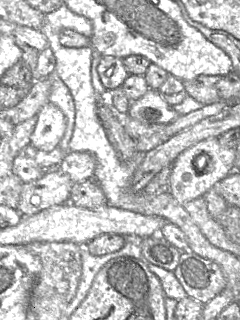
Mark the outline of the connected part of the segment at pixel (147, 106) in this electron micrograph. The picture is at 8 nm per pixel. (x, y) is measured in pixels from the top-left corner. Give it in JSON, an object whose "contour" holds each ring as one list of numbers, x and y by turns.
{"contour":[[149,89,142,97,132,101,127,114,148,125,167,124,180,116,158,90,153,89]]}

